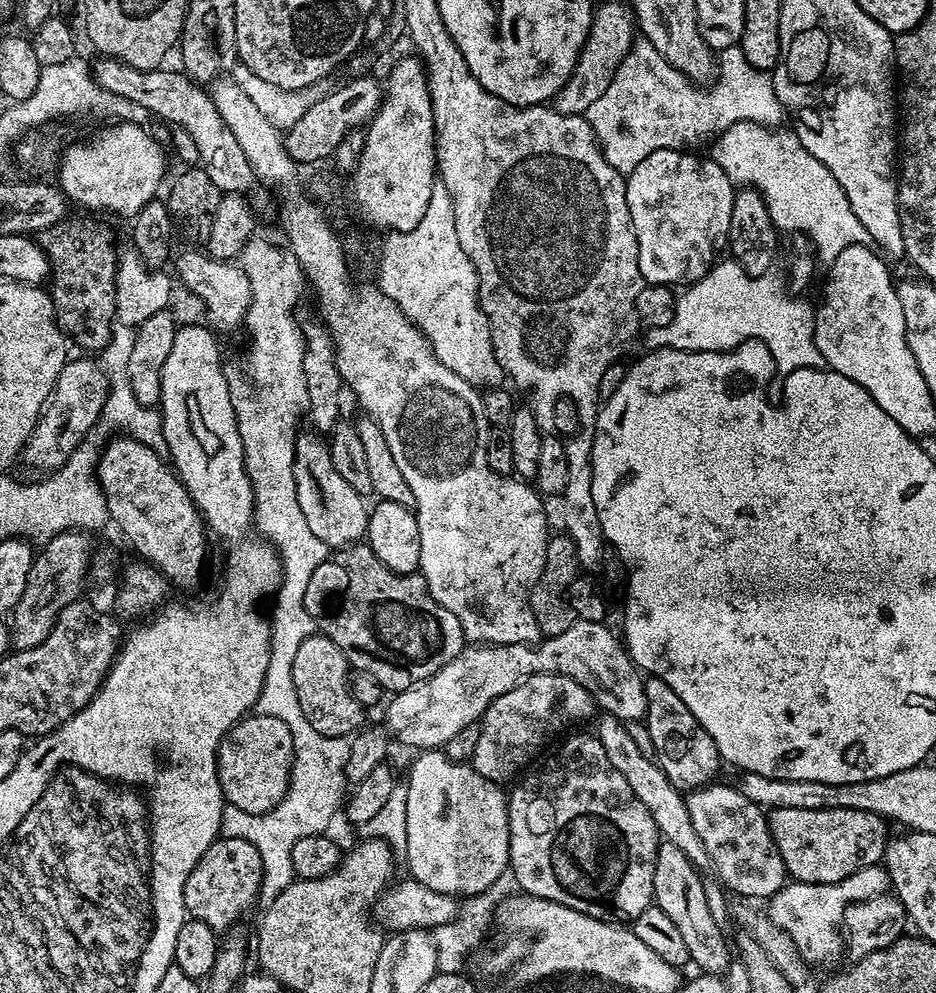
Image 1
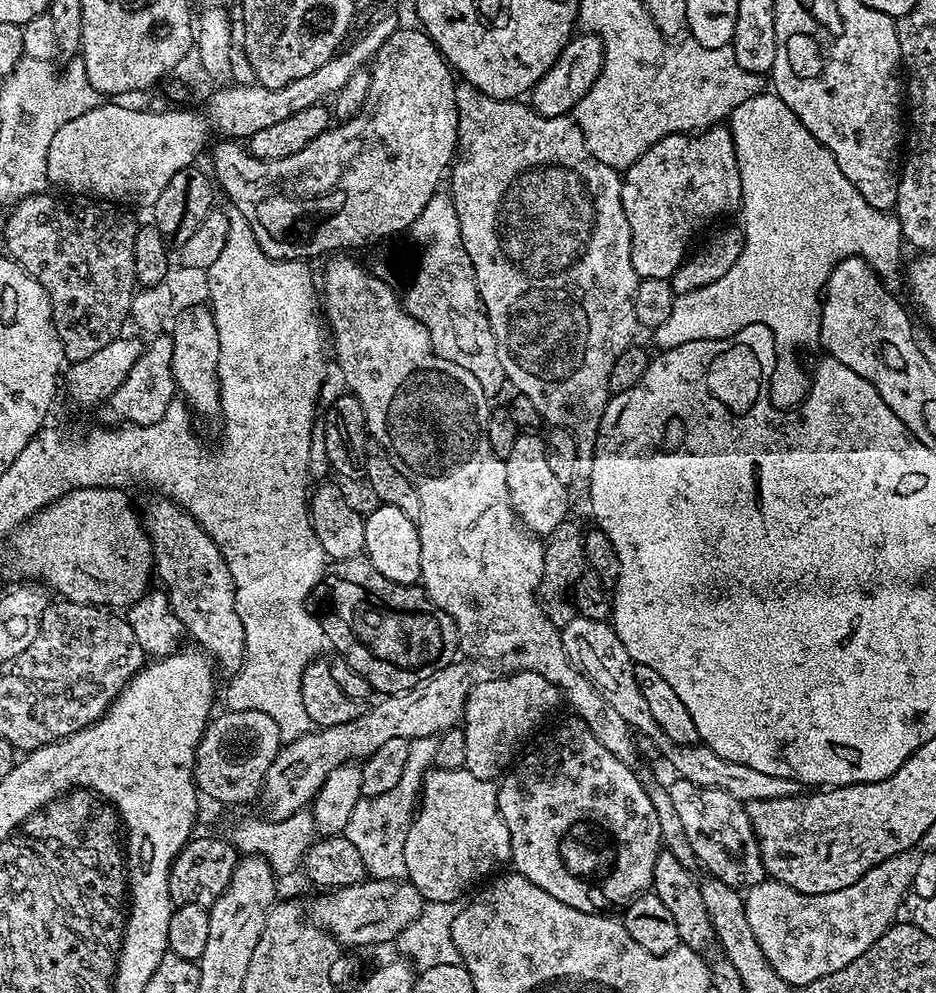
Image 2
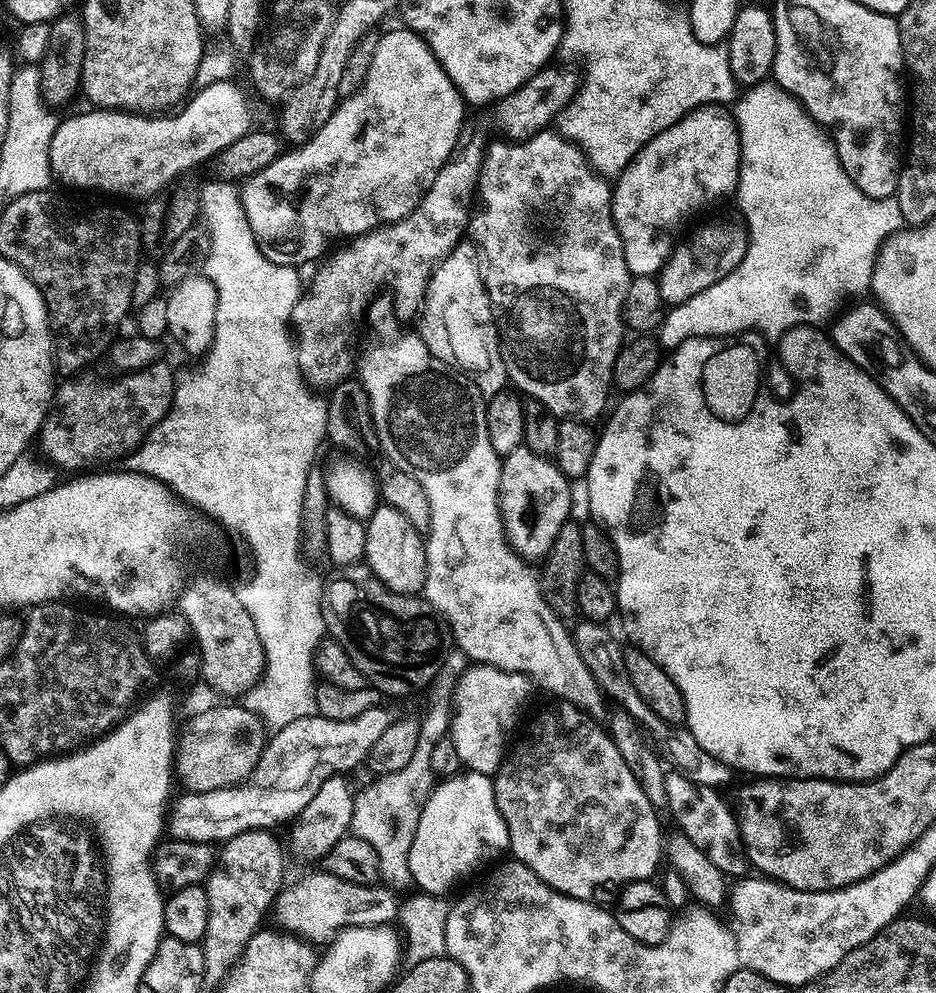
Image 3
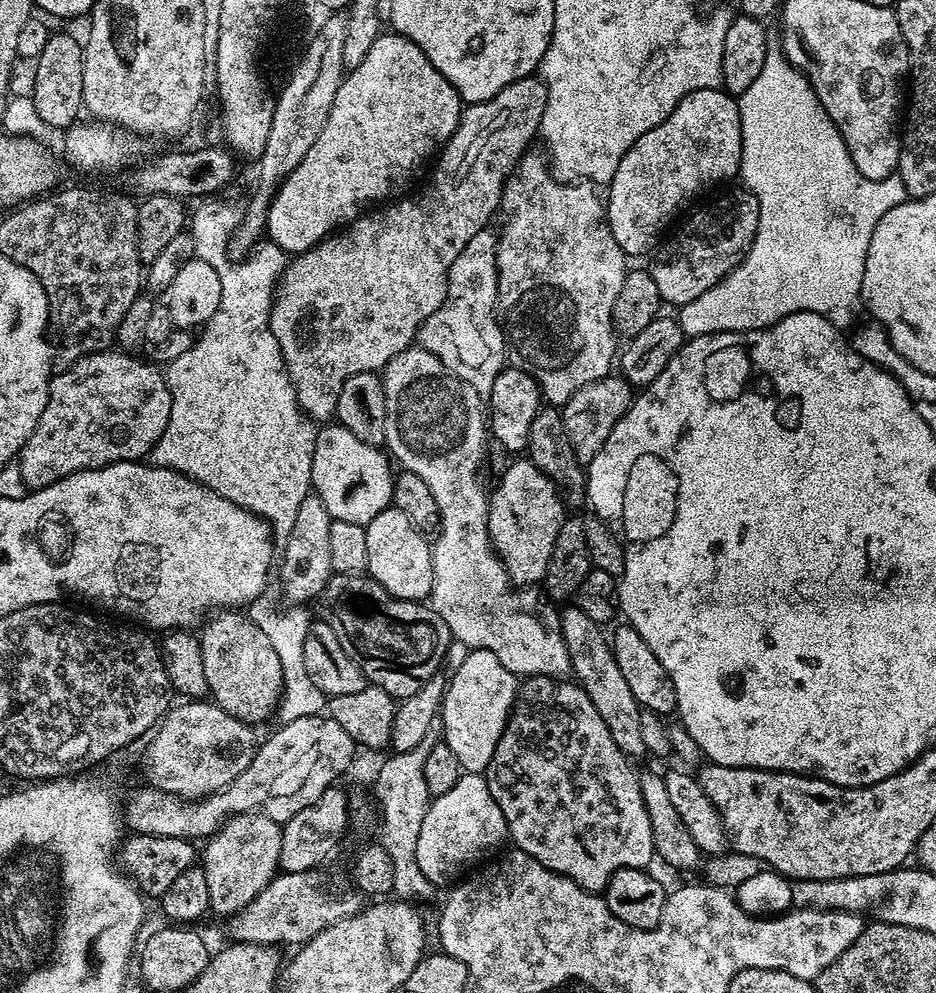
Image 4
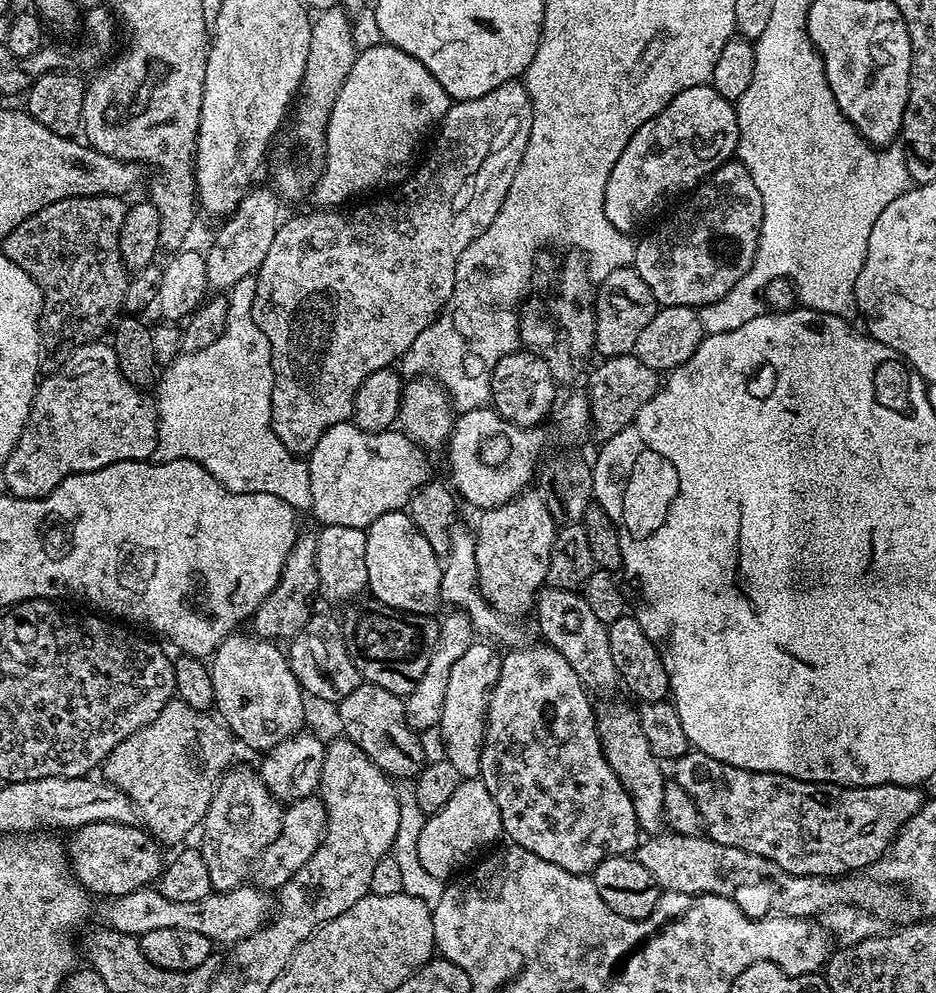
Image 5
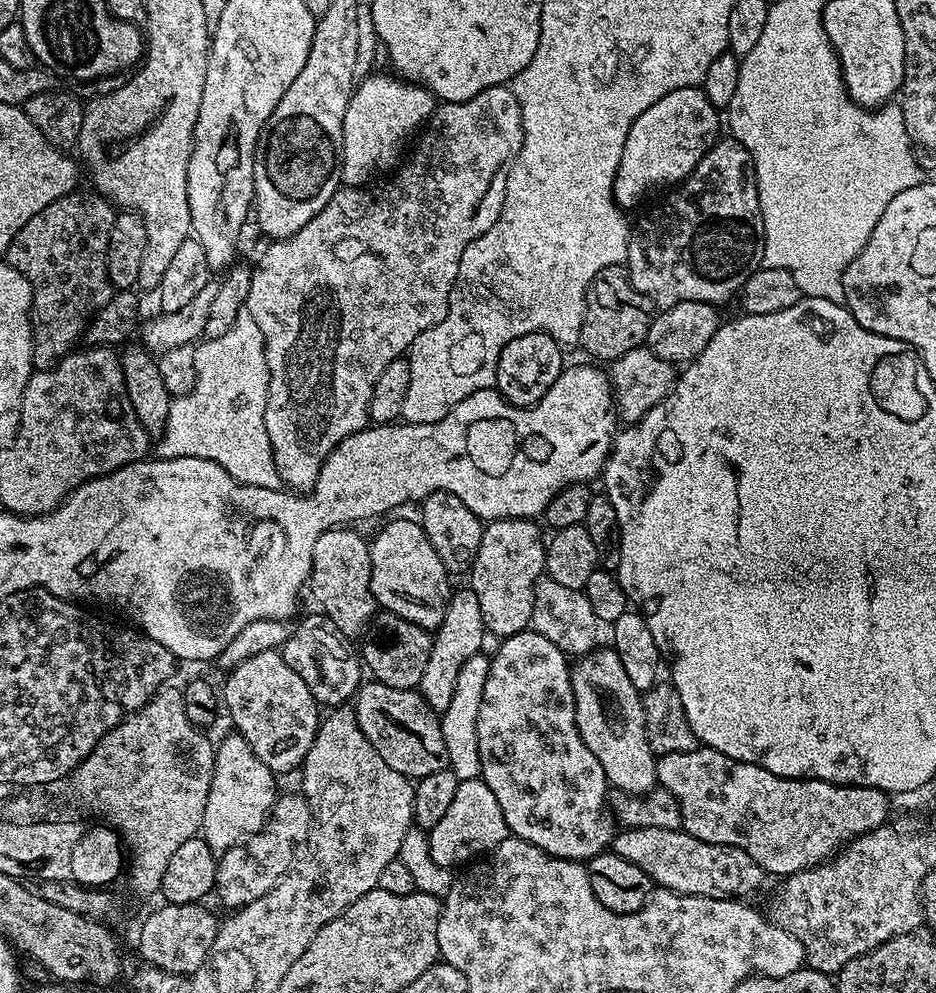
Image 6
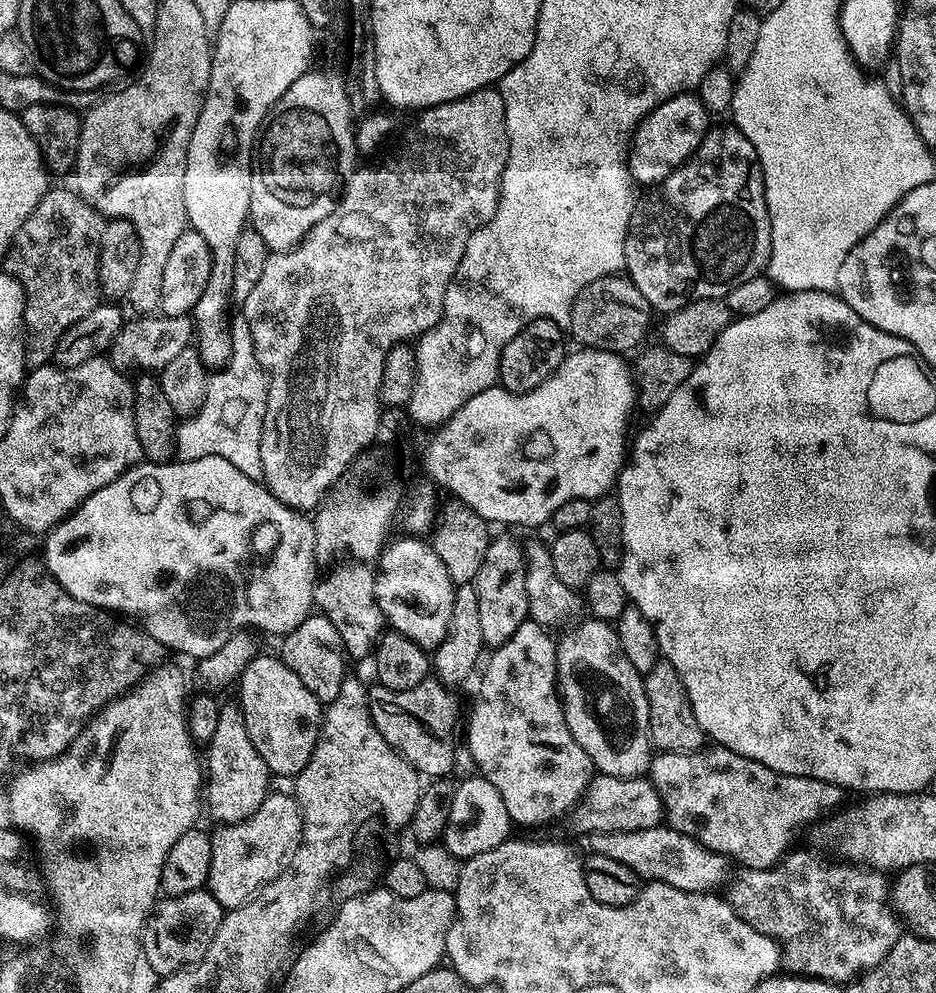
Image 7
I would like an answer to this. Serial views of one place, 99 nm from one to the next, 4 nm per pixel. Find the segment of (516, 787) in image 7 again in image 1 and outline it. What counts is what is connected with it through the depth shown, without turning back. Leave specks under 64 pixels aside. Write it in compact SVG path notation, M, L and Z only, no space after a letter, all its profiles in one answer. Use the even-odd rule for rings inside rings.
M572 734L565 735L564 740L560 744L560 749L545 762L541 768L533 770L529 776L527 774L519 777L520 785L517 786L513 792L507 797L506 803L508 805L508 863L510 865L510 871L513 876L516 877L516 883L521 893L529 896L537 896L543 900L549 900L550 902L558 902L562 906L570 906L574 910L578 910L582 914L586 914L590 918L598 918L599 920L606 920L609 922L631 922L638 918L638 914L642 914L642 910L653 907L654 904L654 862L656 861L656 847L659 846L661 837L656 831L656 823L654 818L650 818L650 810L646 810L646 806L642 806L642 802L638 802L638 798L634 794L634 790L630 790L630 782L626 782L626 778L622 778L622 774L618 770L614 770L614 766L610 762L610 758L606 758L606 750L602 750L602 742L596 739L595 735L588 734L588 736L570 736Z

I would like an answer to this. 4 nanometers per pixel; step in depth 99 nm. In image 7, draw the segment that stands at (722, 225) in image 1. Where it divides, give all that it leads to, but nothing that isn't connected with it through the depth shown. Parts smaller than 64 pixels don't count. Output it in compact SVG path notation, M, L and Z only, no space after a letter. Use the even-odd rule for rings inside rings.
M696 94L671 96L662 102L636 128L632 135L632 147L628 150L628 169L637 185L655 186L667 178L675 168L685 164L698 150L710 127L710 113Z

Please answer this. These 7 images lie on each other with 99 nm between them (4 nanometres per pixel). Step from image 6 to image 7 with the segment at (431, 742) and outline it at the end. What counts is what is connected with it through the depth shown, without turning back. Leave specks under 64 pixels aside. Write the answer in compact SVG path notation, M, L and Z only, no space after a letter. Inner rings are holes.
M429 678L418 682L410 690L395 692L389 688L368 688L368 709L378 732L395 748L407 764L424 778L444 778L453 771L456 741L456 723L461 723L460 704L449 685ZM432 776L432 777L428 777Z

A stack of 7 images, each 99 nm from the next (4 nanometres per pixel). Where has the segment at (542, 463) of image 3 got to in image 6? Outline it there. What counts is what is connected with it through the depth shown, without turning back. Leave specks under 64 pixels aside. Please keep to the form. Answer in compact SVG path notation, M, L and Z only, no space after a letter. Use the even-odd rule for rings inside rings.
M532 518L522 520L493 520L485 523L482 542L478 546L476 560L471 566L470 586L478 594L478 607L482 609L482 622L489 633L496 638L513 636L525 631L531 625L534 610L534 590L537 580L545 575L544 550L546 536L540 533L537 521Z

